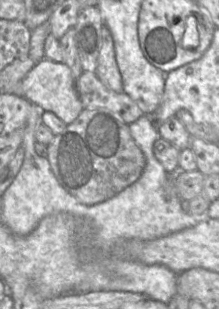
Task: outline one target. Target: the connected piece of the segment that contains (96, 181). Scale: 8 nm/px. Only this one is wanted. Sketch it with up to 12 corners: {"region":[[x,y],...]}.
{"region":[[84,108],[47,145],[80,203],[134,183],[145,156],[129,125]]}

